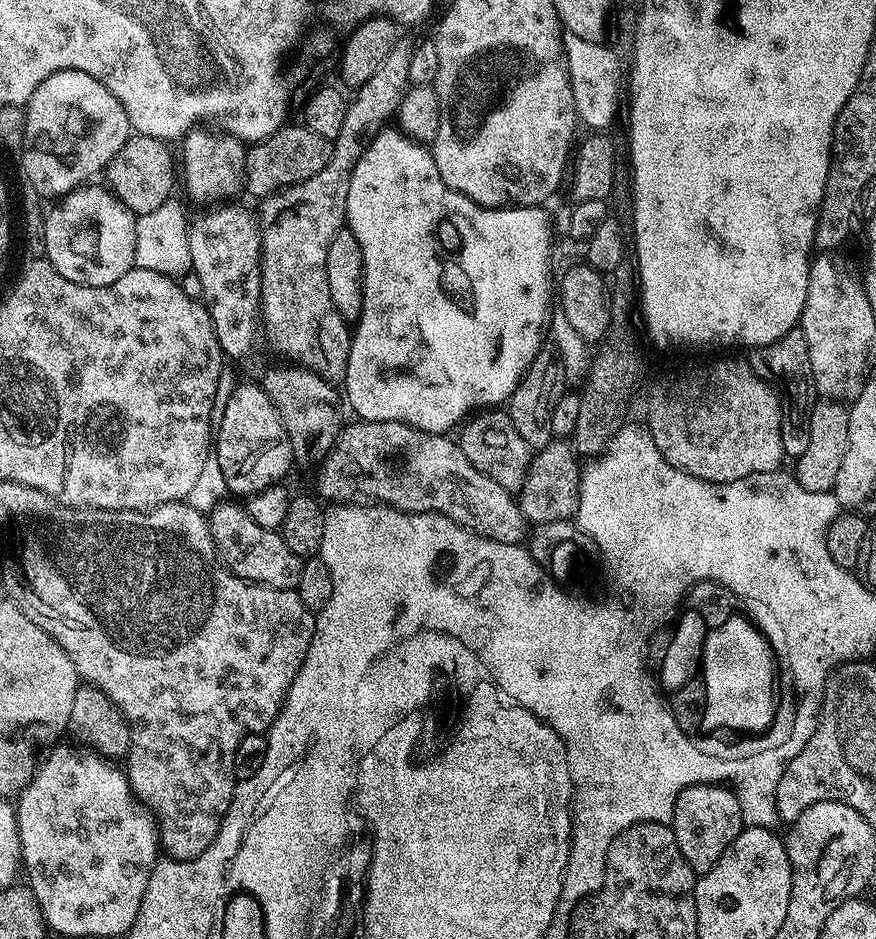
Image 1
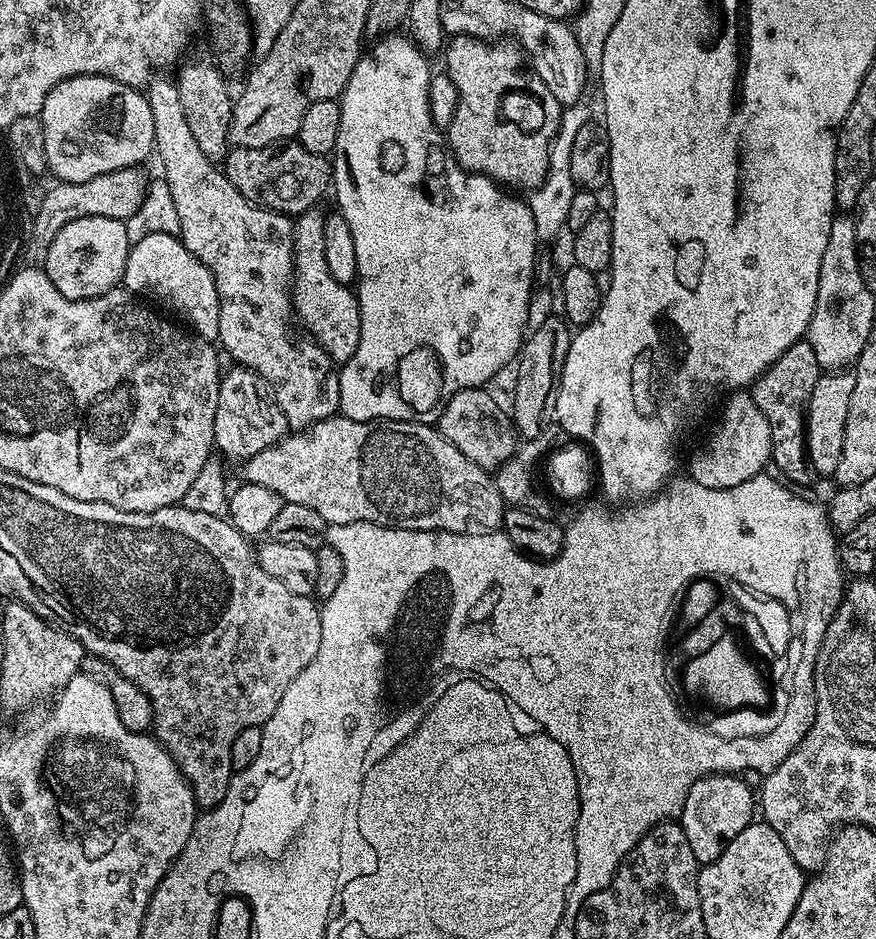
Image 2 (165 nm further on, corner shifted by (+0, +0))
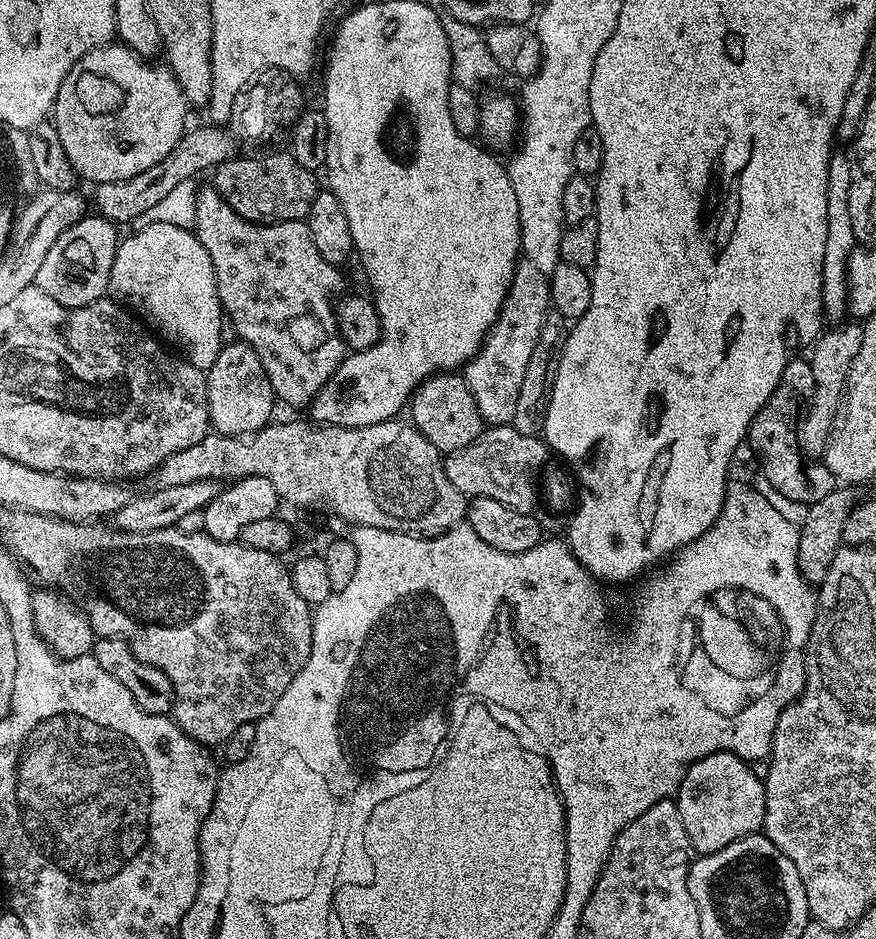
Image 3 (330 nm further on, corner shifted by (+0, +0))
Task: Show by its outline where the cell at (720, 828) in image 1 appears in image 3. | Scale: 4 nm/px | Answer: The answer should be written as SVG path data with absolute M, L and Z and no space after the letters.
M715 752L688 767L674 799L682 814L682 826L686 826L693 853L709 856L730 846L730 842L757 835L763 829L766 814L764 781L759 775L756 777L756 772L752 768L755 767L749 761L738 758L732 752Z

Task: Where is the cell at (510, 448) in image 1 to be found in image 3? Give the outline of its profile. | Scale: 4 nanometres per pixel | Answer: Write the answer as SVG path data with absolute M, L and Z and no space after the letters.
M455 371L441 372L423 380L412 394L411 412L411 424L442 454L470 446L486 430L478 402L474 402L474 394L470 394L470 386L466 386L463 375Z

